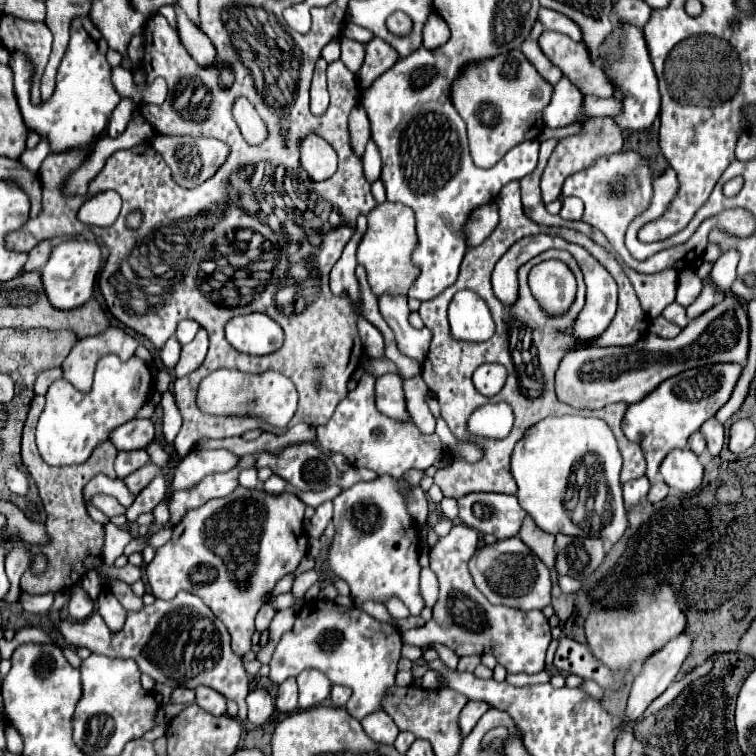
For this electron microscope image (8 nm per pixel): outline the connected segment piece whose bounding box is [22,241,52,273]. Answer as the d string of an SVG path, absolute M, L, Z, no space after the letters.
M42 241L40 245L36 245L30 253L28 253L28 261L24 265L24 273L26 271L36 271L36 269L42 269L48 261L48 253L52 249L52 241Z

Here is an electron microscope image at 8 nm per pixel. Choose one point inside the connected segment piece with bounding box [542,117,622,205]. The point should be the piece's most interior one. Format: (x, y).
(600, 137)

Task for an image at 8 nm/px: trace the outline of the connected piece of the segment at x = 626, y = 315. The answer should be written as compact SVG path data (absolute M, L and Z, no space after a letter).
M562 227L556 229L556 236L564 238L568 242L581 245L589 251L591 255L594 255L602 265L606 265L606 269L612 271L612 277L614 277L614 281L616 281L616 285L618 285L618 311L616 311L616 317L612 319L612 325L604 331L604 335L600 335L600 337L593 342L594 345L598 347L632 345L636 339L640 339L640 337L646 333L646 329L648 329L648 317L644 317L644 311L640 309L640 301L638 301L638 297L636 297L636 293L634 293L634 289L632 289L632 283L630 283L630 279L626 277L626 273L622 271L620 263L616 261L616 257L614 257L612 253L608 253L604 247L596 245L596 243L585 234Z

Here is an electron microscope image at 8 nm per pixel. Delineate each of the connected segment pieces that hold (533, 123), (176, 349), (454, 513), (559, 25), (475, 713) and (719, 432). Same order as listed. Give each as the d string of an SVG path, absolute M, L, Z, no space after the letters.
M514 49L492 59L468 63L452 83L450 95L456 111L466 121L474 163L492 167L514 145L540 137L544 129L542 109L550 101L552 85L538 75L520 49Z
M170 337L164 343L164 347L160 351L160 359L162 359L162 363L164 363L166 369L174 369L174 363L180 359L180 343L174 341L174 337Z
M444 497L442 501L440 501L440 509L442 509L442 513L448 517L448 519L456 519L458 517L458 503L456 503L456 499L452 499L452 497Z
M540 9L538 11L538 21L544 25L544 29L548 31L558 31L558 33L564 33L576 41L580 41L580 29L576 29L574 21L568 21L568 17L564 17L562 13L556 13L556 11L550 11L550 9Z
M468 701L466 703L466 707L460 711L460 717L458 717L458 727L460 727L460 735L462 737L470 735L470 731L480 721L480 717L486 713L488 707L490 705L484 703L484 701Z
M710 417L702 427L700 431L704 433L706 437L706 443L708 443L708 453L714 457L720 453L722 445L724 445L724 427L722 423L716 419L716 417Z

